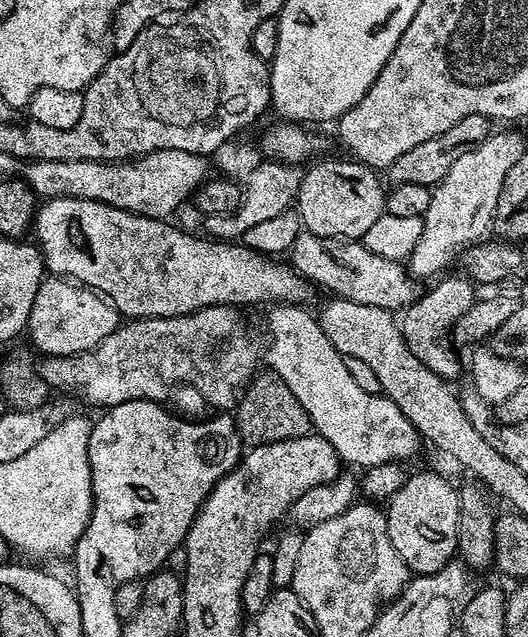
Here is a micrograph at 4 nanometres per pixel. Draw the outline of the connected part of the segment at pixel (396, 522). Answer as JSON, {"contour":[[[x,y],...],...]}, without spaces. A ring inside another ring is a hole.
{"contour":[[[412,473],[401,488],[385,503],[387,516],[387,535],[397,548],[397,556],[405,560],[408,571],[412,575],[432,574],[456,557],[459,541],[457,540],[457,516],[459,515],[459,491],[450,486],[439,474],[414,474]]]}

